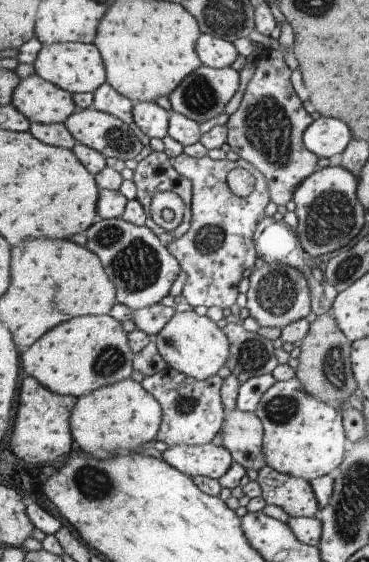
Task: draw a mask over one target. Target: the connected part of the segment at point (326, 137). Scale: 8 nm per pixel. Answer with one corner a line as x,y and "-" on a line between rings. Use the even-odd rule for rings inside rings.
333,116
313,120
303,134
304,146
319,159
342,154
352,139
349,126

